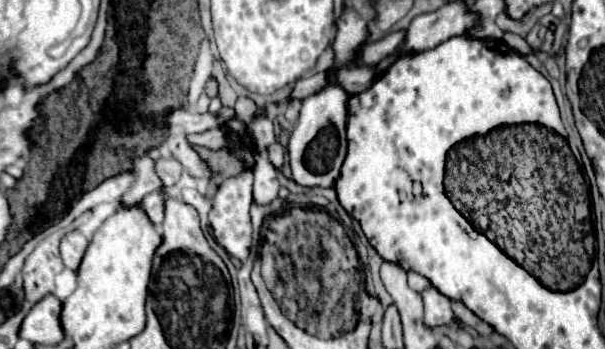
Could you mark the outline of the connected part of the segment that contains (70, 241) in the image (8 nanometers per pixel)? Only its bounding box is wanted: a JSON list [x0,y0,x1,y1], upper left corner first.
[60,230,88,272]

